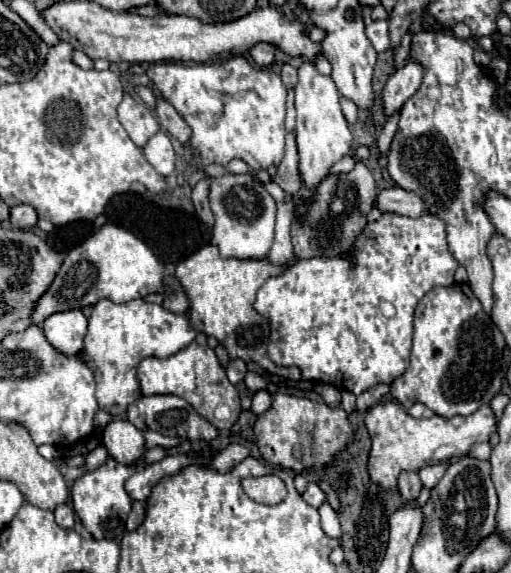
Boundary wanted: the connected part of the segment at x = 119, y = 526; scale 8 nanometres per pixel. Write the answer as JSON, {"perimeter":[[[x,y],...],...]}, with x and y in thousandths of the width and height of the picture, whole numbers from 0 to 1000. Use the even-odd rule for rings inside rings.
{"perimeter":[[[297,780],[286,798],[262,812],[262,815],[250,815],[250,812],[235,812],[227,808],[219,798],[211,798],[211,805],[204,812],[196,812],[192,818],[184,822],[172,822],[164,825],[160,832],[153,832],[141,846],[141,881],[145,881],[145,892],[149,899],[157,902],[160,916],[180,930],[180,937],[188,941],[219,941],[219,944],[235,944],[243,927],[247,927],[247,902],[254,895],[254,885],[258,885],[258,874],[243,853],[243,839],[262,825],[262,822],[274,822],[313,801],[321,801],[329,794],[329,784],[313,784],[313,780]]]}

